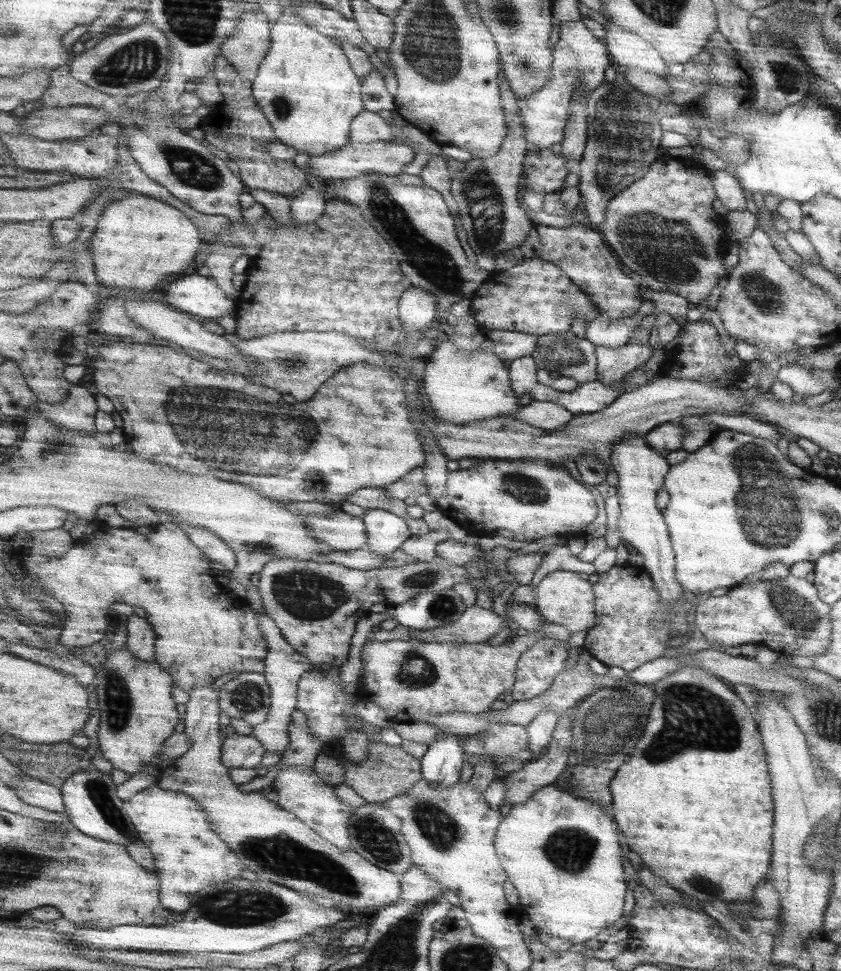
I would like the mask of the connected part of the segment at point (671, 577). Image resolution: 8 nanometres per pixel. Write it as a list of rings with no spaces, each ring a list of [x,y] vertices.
[[[631,434],[623,438],[613,448],[613,468],[619,474],[619,506],[621,506],[621,520],[619,520],[619,532],[623,544],[629,544],[637,550],[637,554],[645,560],[647,572],[651,572],[651,578],[655,578],[655,584],[659,586],[659,592],[663,594],[663,602],[675,604],[683,596],[683,588],[677,578],[677,560],[675,560],[675,546],[671,542],[671,530],[667,528],[665,512],[657,506],[659,492],[665,488],[665,478],[671,472],[673,464],[667,460],[665,454],[657,452],[647,436]]]

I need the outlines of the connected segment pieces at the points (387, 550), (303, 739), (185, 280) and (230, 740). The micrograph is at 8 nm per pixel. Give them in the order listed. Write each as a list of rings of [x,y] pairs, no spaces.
[[[369,510],[363,516],[365,532],[367,532],[367,552],[377,556],[393,556],[393,552],[401,550],[405,540],[413,536],[405,518],[397,514],[389,514],[383,510]]]
[[[299,710],[293,714],[291,718],[291,726],[289,726],[289,734],[291,734],[291,744],[287,748],[285,754],[281,754],[281,762],[273,768],[269,768],[269,772],[265,776],[257,776],[253,778],[251,782],[247,784],[237,784],[237,788],[245,794],[251,794],[251,792],[259,792],[259,790],[265,790],[269,786],[273,786],[277,774],[283,770],[285,764],[293,764],[293,766],[311,766],[315,764],[317,756],[321,752],[325,752],[325,744],[321,740],[317,740],[311,730],[309,730],[309,722],[307,722],[307,716],[301,714]]]
[[[183,276],[167,284],[163,292],[165,304],[197,320],[215,320],[237,310],[237,300],[229,300],[211,276]]]
[[[233,734],[225,738],[225,746],[223,746],[223,762],[229,768],[255,768],[261,764],[261,760],[267,754],[267,746],[251,736],[241,736],[241,734]]]

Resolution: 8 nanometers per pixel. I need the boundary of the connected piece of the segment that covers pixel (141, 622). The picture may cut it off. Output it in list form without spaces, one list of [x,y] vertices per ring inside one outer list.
[[[135,614],[127,620],[127,644],[129,654],[145,664],[157,664],[157,632],[149,618],[139,618]]]

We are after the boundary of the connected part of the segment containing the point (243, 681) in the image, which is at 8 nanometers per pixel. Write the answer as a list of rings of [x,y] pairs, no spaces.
[[[251,672],[227,678],[221,686],[221,708],[229,718],[245,720],[257,728],[271,716],[273,692],[265,674]]]

